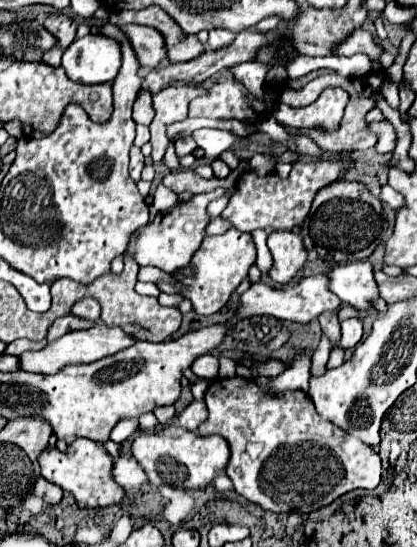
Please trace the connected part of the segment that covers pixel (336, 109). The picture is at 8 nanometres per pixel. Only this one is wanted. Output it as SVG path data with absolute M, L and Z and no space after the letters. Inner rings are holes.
M325 88L313 104L303 108L291 108L279 102L275 106L275 116L283 124L293 128L337 132L337 126L341 124L347 102L349 102L349 94L345 90Z

